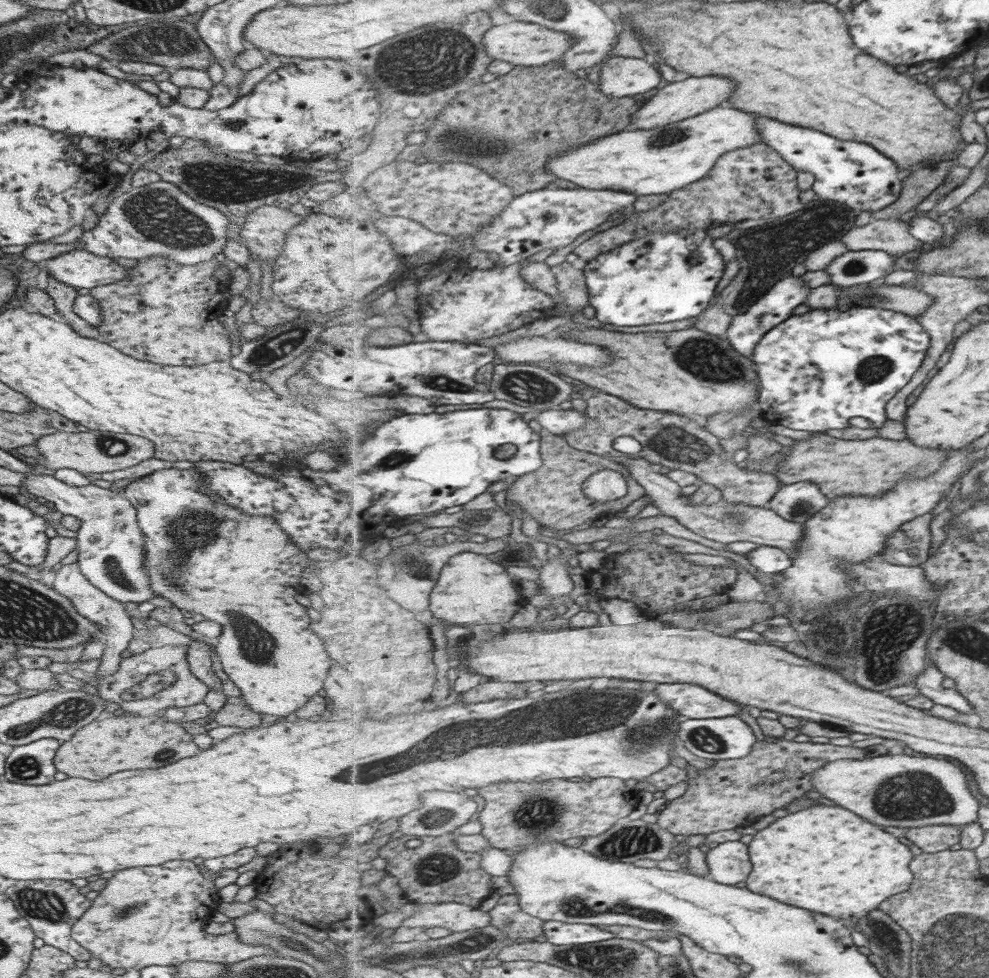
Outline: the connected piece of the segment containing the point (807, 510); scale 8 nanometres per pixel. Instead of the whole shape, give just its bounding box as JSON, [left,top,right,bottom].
[769,481,830,523]

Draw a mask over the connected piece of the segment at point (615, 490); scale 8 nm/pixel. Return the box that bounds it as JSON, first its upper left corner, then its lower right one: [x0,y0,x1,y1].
[583,470,627,504]

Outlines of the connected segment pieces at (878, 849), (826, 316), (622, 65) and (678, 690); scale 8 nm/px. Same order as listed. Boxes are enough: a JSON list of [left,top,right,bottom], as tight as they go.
[[746,806,914,918],[754,308,932,433],[597,56,661,97],[655,683,742,719]]

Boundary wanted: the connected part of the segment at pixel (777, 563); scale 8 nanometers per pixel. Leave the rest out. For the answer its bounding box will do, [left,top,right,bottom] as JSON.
[744,546,794,575]

